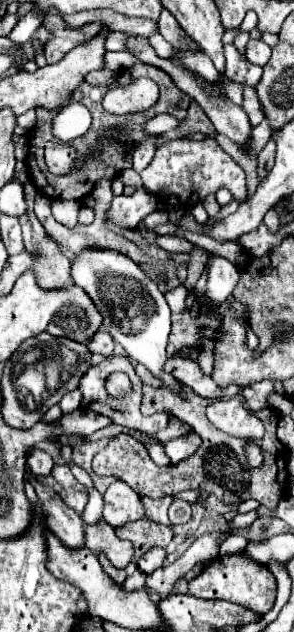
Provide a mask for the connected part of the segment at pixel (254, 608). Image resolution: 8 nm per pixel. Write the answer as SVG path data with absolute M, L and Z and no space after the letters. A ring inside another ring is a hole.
M238 551L238 553L226 555L226 557L212 559L204 567L204 571L188 583L188 593L194 597L202 597L202 599L224 599L224 601L250 609L256 615L264 615L274 607L276 579L266 565L254 561L248 553ZM208 595L224 595L224 597L208 597Z

